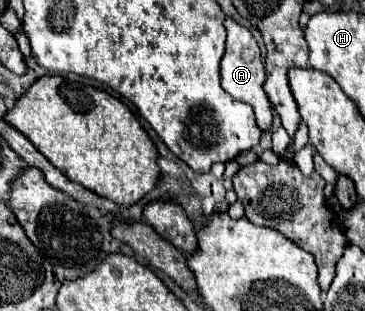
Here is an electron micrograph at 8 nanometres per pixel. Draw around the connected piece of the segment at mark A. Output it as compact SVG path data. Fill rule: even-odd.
M225 17L225 29L227 29L227 49L225 55L221 59L221 87L233 97L239 99L243 103L249 103L255 111L255 119L257 119L257 127L267 133L271 131L271 121L273 121L273 109L271 109L271 101L263 89L265 83L265 67L261 63L261 51L257 41L253 39L251 31L241 27L237 21L233 21L231 17Z

